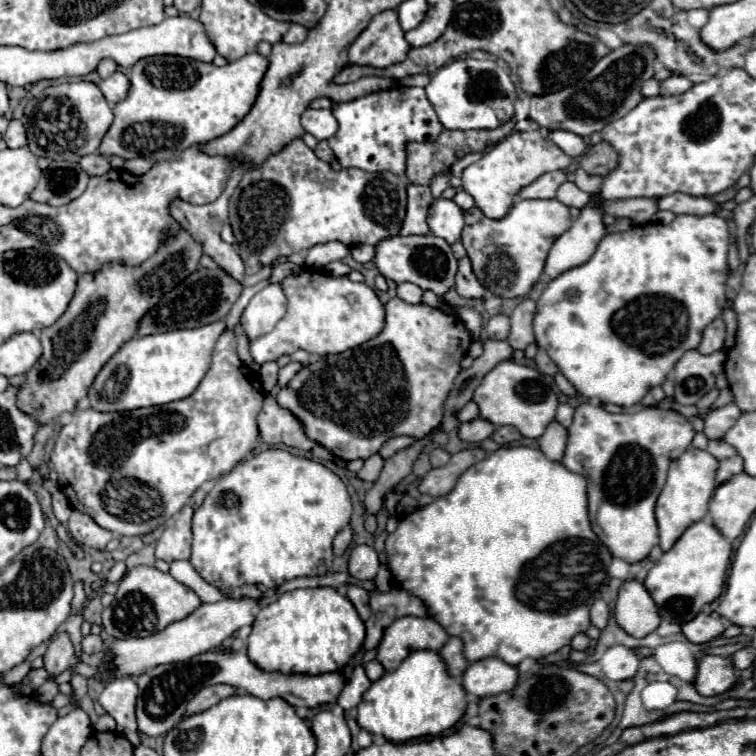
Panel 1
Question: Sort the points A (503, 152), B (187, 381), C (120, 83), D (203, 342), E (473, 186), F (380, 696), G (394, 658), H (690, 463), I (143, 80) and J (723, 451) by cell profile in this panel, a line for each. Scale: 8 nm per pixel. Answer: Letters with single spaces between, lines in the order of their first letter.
A E
B D
C
F
G
H
I
J

